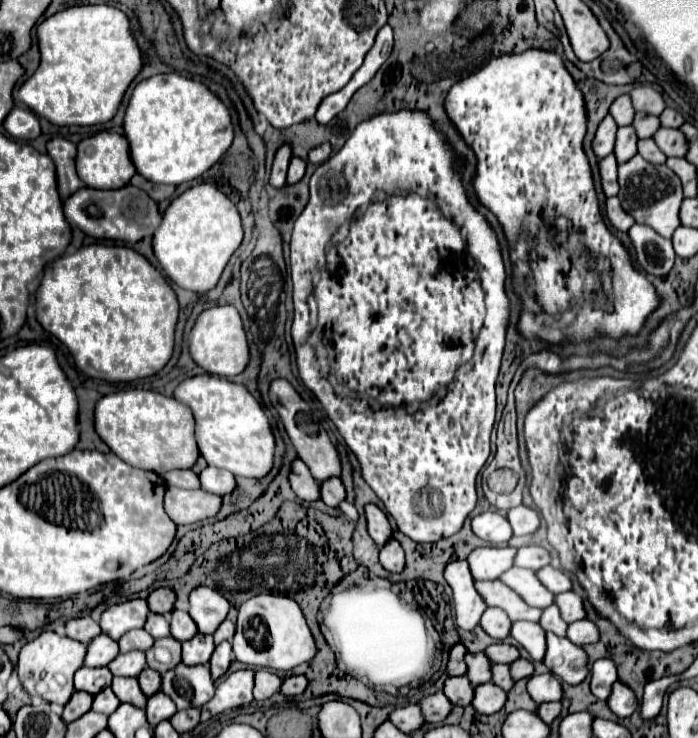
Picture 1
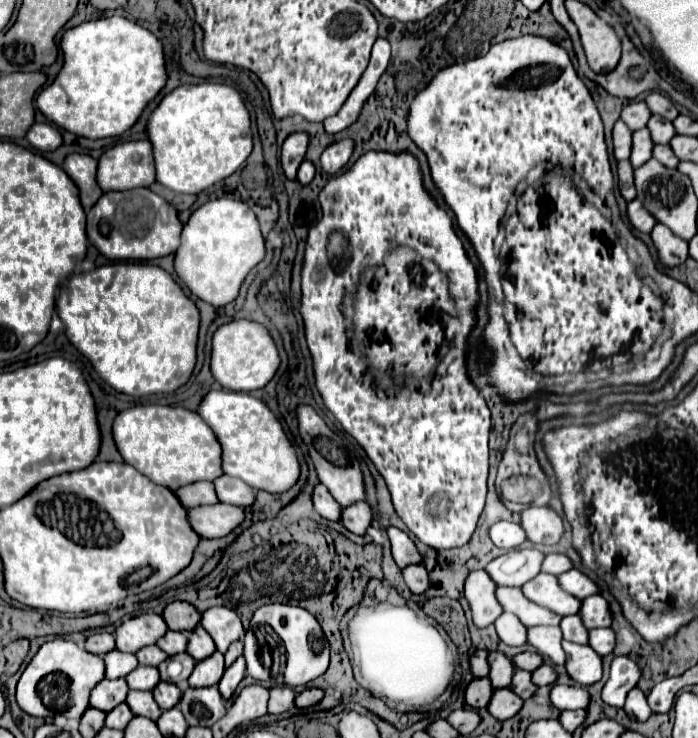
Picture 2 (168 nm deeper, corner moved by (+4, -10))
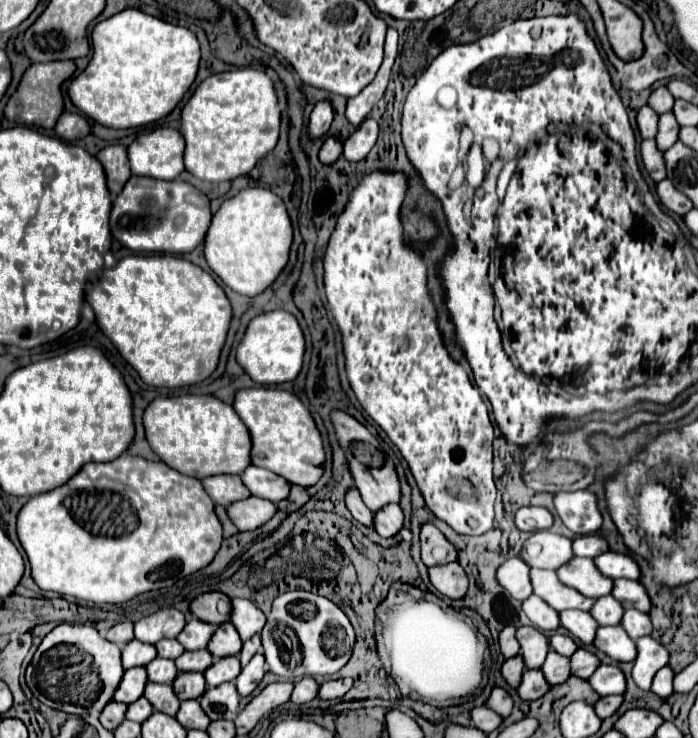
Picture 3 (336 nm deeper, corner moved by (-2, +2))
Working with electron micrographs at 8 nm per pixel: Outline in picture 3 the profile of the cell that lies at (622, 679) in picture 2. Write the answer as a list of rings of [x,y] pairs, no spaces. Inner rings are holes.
[[[643,636],[637,640],[637,660],[635,660],[635,666],[633,666],[633,672],[631,672],[631,678],[635,680],[635,684],[643,690],[649,690],[651,688],[651,682],[653,682],[653,676],[657,674],[657,670],[661,670],[663,666],[667,666],[669,662],[669,650],[653,640],[651,636]]]

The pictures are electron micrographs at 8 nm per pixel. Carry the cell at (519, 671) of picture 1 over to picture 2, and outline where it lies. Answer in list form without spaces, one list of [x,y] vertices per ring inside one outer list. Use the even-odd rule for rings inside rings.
[[[551,664],[533,670],[532,681],[537,686],[549,686],[553,682],[556,682],[556,680],[557,676],[555,676],[555,670],[553,670]]]

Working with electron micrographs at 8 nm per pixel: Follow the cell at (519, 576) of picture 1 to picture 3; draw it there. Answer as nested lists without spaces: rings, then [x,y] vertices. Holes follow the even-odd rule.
[[[573,558],[565,566],[561,566],[557,574],[563,584],[579,590],[583,596],[601,598],[611,594],[613,590],[613,578],[601,576],[593,558]]]

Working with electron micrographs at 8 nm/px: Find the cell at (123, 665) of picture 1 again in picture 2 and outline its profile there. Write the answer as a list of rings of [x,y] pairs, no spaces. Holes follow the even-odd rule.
[[[137,666],[135,672],[129,672],[125,676],[125,680],[131,690],[153,690],[155,684],[159,682],[159,672],[157,672],[157,668]]]

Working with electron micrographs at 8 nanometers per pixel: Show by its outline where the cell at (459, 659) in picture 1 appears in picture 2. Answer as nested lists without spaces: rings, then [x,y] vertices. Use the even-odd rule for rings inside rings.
[[[477,650],[475,654],[471,654],[469,668],[471,668],[473,678],[487,676],[487,672],[489,672],[489,666],[487,666],[487,650]]]

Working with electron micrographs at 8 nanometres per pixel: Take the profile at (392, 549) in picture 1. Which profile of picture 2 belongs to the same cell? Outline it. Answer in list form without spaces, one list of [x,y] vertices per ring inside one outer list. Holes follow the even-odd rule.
[[[409,564],[401,570],[401,574],[403,574],[403,580],[411,592],[421,594],[427,590],[429,578],[427,578],[427,570],[421,564]]]

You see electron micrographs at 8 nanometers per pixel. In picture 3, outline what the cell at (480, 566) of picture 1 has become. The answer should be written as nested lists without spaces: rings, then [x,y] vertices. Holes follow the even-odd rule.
[[[549,530],[535,532],[521,552],[521,558],[531,568],[547,568],[557,570],[561,564],[567,564],[573,558],[573,540],[561,534],[553,534]]]

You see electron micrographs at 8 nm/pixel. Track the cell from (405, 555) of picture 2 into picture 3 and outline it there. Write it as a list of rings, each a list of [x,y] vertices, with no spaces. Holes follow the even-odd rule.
[[[425,524],[421,528],[421,556],[427,566],[457,562],[457,550],[433,524]]]

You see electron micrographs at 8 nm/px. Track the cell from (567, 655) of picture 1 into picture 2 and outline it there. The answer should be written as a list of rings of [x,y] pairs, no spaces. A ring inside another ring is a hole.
[[[563,642],[563,650],[567,652],[565,670],[571,680],[575,680],[581,686],[591,686],[597,680],[601,680],[601,656],[591,650],[587,644],[573,644]]]

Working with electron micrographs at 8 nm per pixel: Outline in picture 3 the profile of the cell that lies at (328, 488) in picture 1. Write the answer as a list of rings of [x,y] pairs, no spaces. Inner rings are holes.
[[[387,504],[383,510],[375,514],[375,530],[383,538],[391,538],[399,534],[405,524],[405,514],[399,504]]]

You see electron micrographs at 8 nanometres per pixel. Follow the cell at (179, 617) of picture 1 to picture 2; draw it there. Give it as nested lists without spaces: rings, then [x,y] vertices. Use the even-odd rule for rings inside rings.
[[[199,626],[195,628],[195,632],[189,632],[189,640],[187,640],[187,654],[193,656],[195,660],[203,660],[207,656],[211,656],[215,652],[215,644],[211,640],[211,636]]]

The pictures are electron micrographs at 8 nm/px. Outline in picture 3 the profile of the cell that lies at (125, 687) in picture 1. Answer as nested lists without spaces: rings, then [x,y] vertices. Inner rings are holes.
[[[149,682],[143,696],[153,704],[153,708],[157,712],[163,712],[163,714],[169,714],[169,716],[175,716],[179,706],[181,706],[179,698],[173,692],[173,686],[163,686],[163,684]]]

